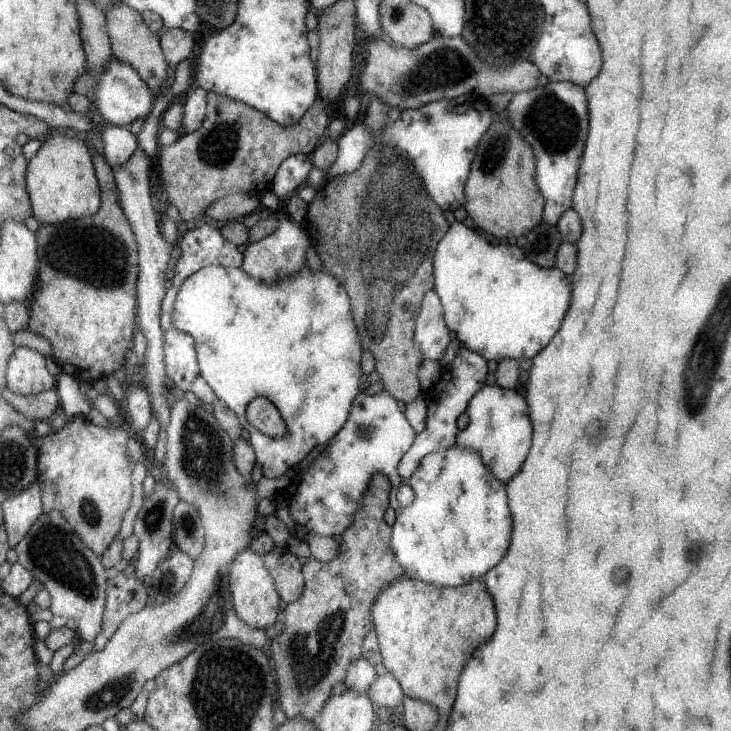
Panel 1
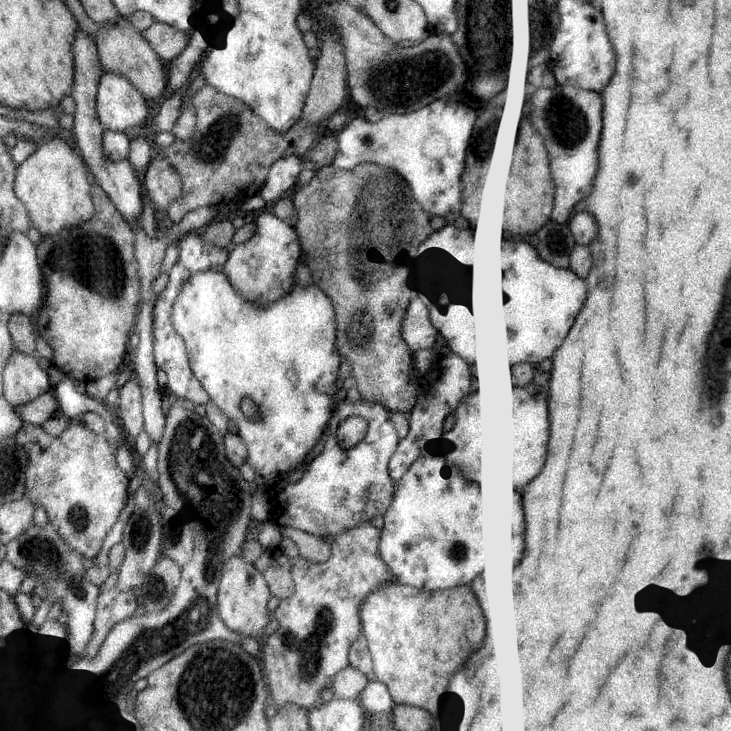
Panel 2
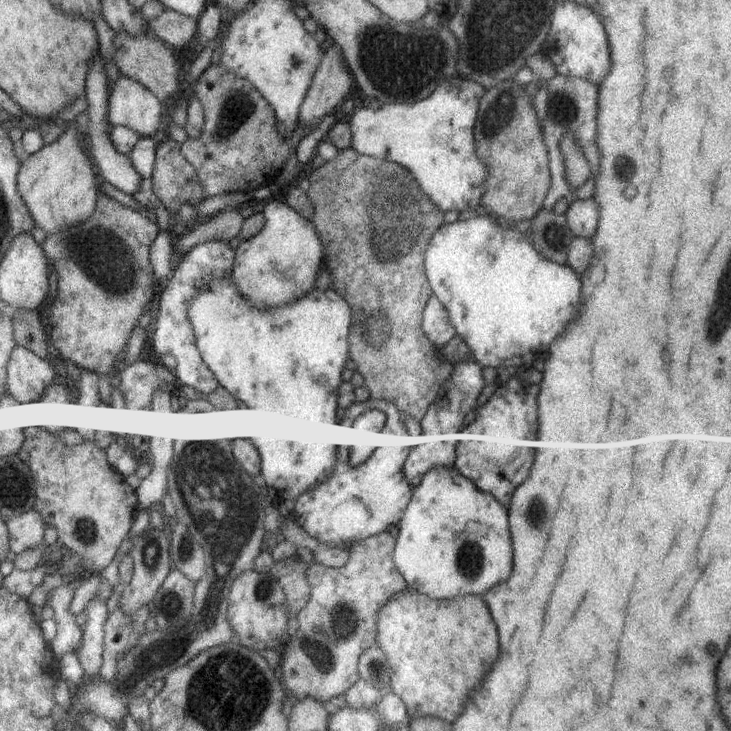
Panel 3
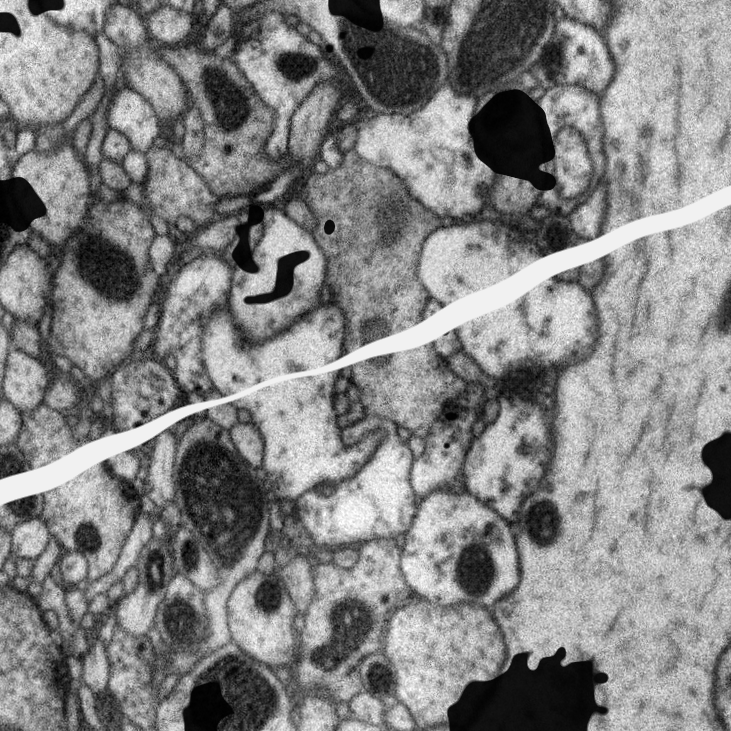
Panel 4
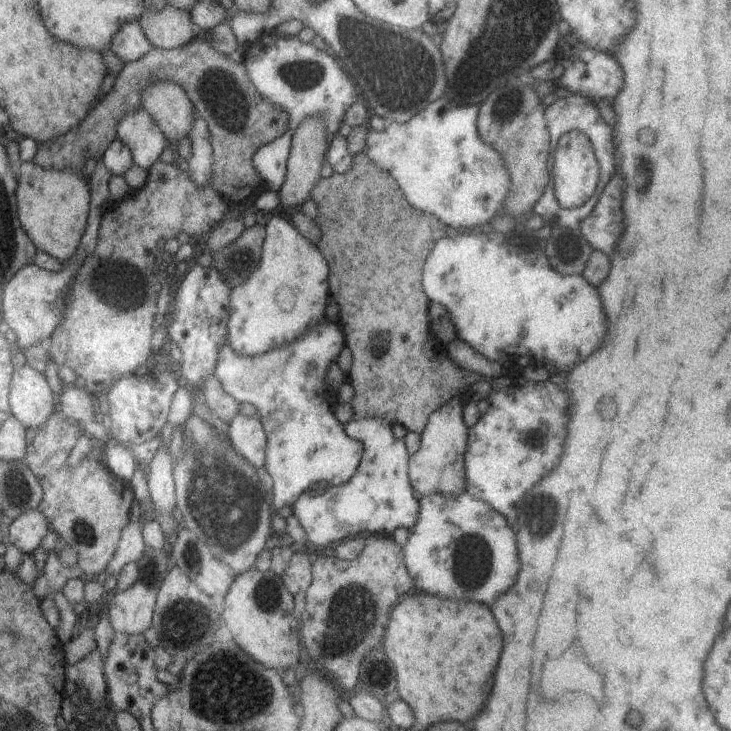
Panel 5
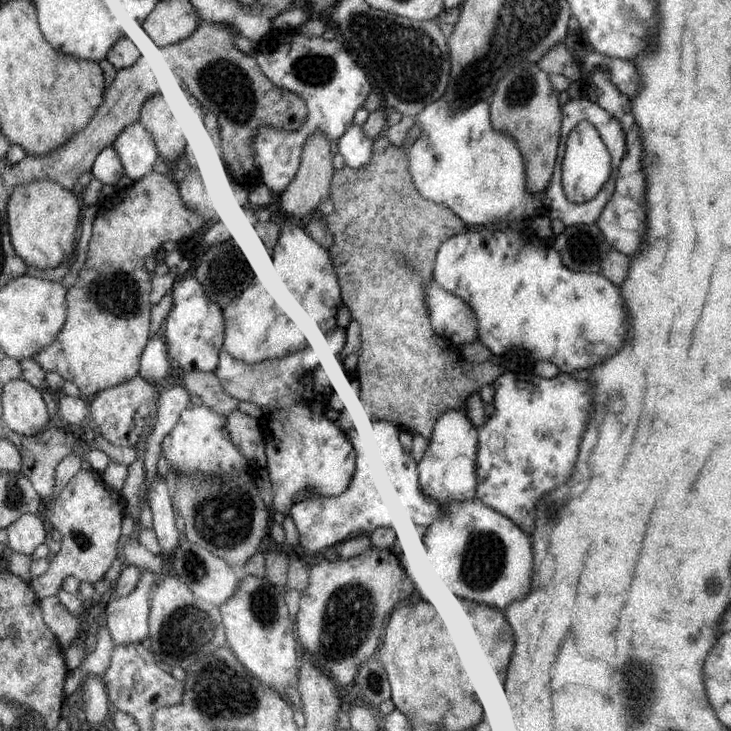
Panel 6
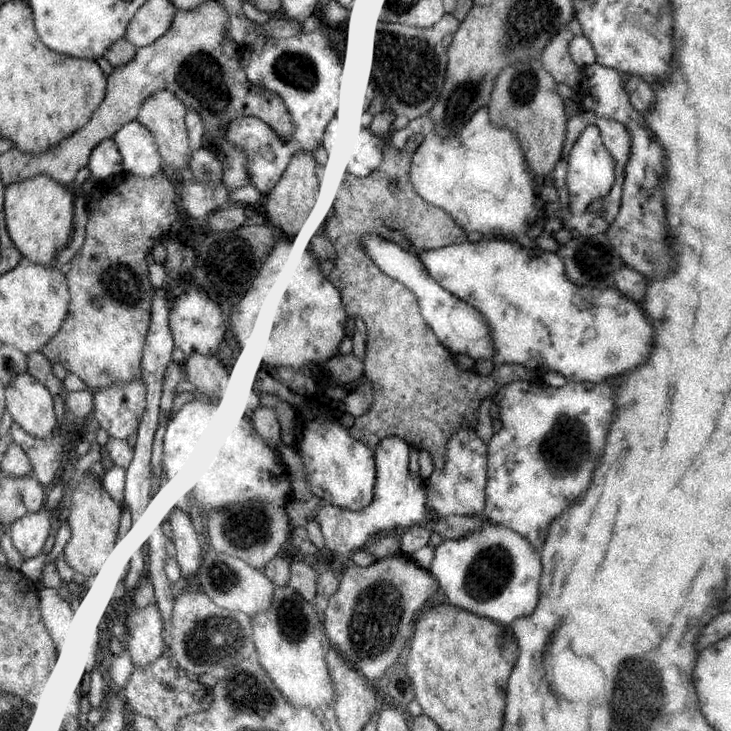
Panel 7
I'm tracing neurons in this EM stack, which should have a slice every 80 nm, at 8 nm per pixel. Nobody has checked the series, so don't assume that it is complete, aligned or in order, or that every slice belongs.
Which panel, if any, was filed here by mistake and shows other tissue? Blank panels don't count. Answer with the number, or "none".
none

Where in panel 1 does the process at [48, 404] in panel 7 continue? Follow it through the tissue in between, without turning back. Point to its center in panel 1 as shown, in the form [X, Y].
[28, 374]

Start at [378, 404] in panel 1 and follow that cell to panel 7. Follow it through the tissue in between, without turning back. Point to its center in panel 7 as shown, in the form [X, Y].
[401, 500]

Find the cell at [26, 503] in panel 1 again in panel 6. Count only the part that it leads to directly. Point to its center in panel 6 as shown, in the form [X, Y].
[26, 536]

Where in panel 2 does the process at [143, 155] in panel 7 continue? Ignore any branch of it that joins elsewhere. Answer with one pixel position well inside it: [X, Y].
[120, 108]

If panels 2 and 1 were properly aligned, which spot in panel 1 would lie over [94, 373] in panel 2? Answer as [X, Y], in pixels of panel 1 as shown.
[98, 373]

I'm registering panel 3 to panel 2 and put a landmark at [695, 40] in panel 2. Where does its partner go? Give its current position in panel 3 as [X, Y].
[683, 28]

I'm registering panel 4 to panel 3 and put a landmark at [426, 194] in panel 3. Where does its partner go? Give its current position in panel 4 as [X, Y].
[423, 198]

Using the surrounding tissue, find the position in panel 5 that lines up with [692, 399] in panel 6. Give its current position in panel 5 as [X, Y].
[685, 403]

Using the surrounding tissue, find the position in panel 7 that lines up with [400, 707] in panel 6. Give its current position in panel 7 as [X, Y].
[422, 707]

